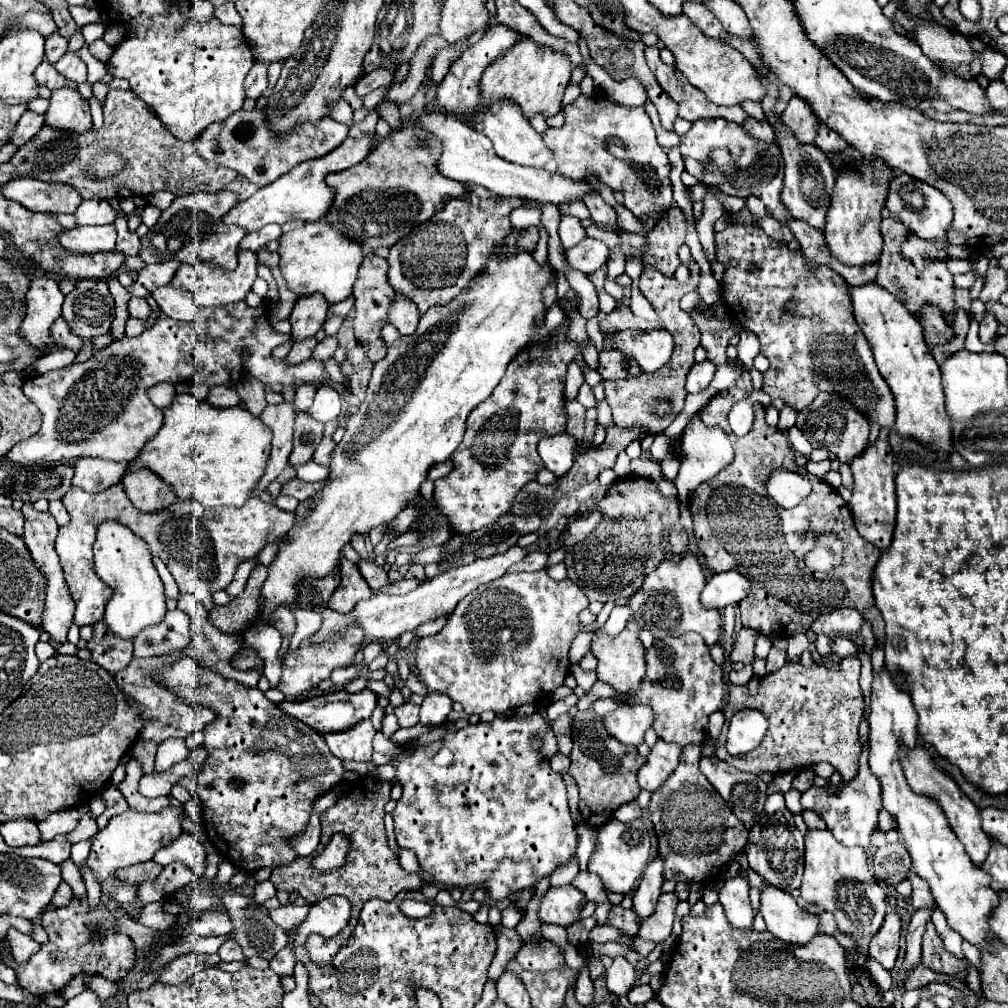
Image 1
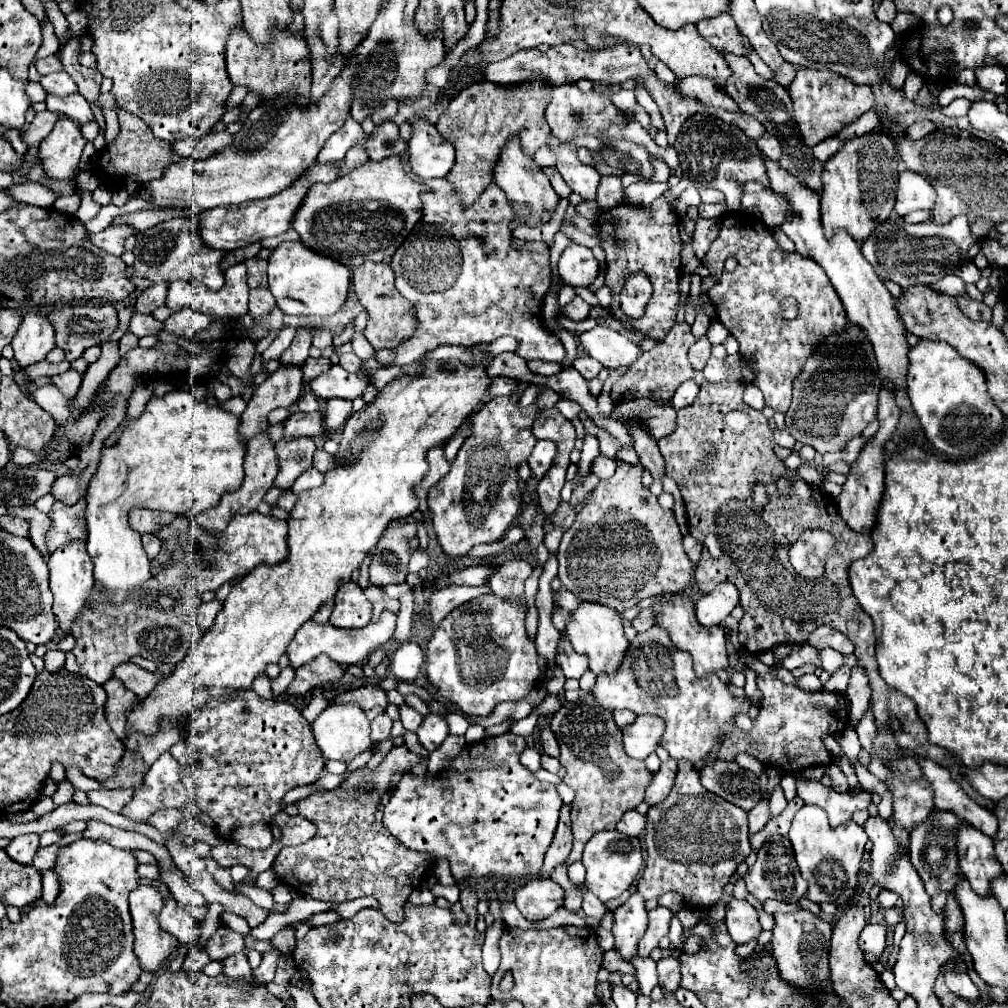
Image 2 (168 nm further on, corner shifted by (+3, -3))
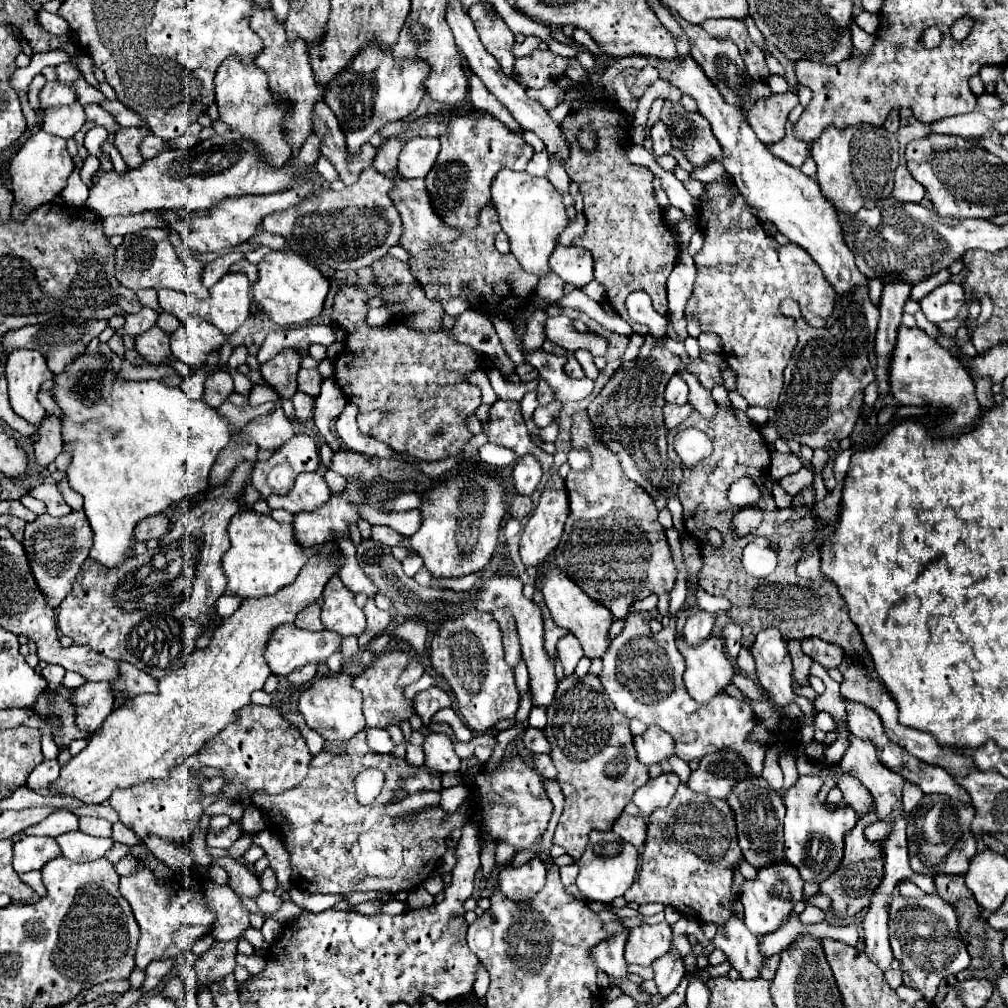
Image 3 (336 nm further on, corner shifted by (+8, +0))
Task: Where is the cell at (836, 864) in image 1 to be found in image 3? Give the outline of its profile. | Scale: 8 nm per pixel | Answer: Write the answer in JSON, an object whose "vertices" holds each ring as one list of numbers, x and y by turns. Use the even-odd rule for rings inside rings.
{"vertices":[[798,777,796,785,788,789,784,799,784,855,800,871,804,881,816,883,828,879,840,867,844,857,844,839,858,821,852,807,830,811,824,807,824,803,818,801,816,793,822,783,824,781,820,777]]}

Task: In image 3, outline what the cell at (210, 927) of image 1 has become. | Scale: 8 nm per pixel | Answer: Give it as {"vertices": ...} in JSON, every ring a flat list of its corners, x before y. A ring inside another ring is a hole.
{"vertices":[[214,941,214,945,206,953,202,953,194,963,198,981,210,985,226,973,232,973,236,967,238,953,236,943,238,941]]}

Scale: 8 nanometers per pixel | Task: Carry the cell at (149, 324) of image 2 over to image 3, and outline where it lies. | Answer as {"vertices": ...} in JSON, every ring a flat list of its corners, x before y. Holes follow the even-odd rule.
{"vertices":[[158,325,136,335,134,339,136,339,136,351,142,357,146,357,148,363,162,363,166,359,172,359,168,335]]}

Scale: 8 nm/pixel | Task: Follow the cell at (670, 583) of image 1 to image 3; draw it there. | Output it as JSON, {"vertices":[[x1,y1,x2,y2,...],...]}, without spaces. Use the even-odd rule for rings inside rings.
{"vertices":[[678,635,676,645,686,659,686,689,698,703,708,703,732,681,734,667,724,653,720,637,710,635,700,645,690,645,684,635]]}

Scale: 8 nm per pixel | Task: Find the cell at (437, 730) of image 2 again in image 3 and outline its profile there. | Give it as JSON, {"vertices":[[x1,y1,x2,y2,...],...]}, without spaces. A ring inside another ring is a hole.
{"vertices":[[428,731,424,735,424,753,426,753,426,767,430,771,440,773,454,773,460,769,460,757,452,749,452,741,446,733]]}

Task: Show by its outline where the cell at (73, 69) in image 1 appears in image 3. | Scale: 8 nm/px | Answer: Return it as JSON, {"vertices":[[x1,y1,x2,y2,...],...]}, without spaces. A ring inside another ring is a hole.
{"vertices":[[46,81,46,85,40,89,40,103,42,107,50,107,50,105,66,105,66,103,74,103,76,101,76,93,72,91,72,87,64,85,62,81]]}

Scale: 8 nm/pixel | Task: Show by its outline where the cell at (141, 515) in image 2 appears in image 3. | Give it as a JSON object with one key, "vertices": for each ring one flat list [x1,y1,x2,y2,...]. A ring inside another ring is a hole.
{"vertices":[[158,513,158,515,152,515,148,519,142,519,136,529,134,529,134,537,136,541,148,541,148,539,158,539,162,537,166,531,168,531,168,517,164,513]]}

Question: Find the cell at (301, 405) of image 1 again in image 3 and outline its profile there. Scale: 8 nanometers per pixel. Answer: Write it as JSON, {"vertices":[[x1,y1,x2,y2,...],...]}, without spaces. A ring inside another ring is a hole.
{"vertices":[[296,391,292,397,292,403,294,403,298,419,308,419,312,415,312,409,314,409,314,397,312,395]]}

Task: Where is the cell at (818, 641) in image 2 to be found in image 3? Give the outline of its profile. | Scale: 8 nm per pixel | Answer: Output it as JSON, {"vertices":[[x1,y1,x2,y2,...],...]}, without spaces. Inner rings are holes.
{"vertices":[[820,637,802,639,802,651,806,655,810,655,814,661,818,661,820,665,824,665,826,669,828,667,838,667,842,663,842,659,846,657,844,649,840,645,828,643,828,641,820,639]]}

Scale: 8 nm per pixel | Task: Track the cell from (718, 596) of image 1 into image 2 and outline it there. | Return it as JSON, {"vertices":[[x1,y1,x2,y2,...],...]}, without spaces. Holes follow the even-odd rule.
{"vertices":[[719,584,711,594,703,594,695,602,697,622,705,628,723,624,723,620,731,614,731,610,739,604,739,590,731,584]]}

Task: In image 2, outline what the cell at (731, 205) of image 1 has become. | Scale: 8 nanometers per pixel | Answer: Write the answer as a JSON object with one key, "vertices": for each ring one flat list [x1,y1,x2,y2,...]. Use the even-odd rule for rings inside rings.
{"vertices":[[703,188,703,190,699,190,699,196,701,196,701,202,709,202,709,204,725,202,725,196,723,196,723,192,719,192,719,190,713,190,713,188]]}

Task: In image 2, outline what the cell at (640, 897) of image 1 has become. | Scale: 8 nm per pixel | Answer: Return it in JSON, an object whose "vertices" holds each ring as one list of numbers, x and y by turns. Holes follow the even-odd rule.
{"vertices":[[635,892,613,914,615,914,615,920,613,920,615,950,619,950,623,960,631,962,631,958,637,954,637,942,641,940,647,928,645,900]]}

